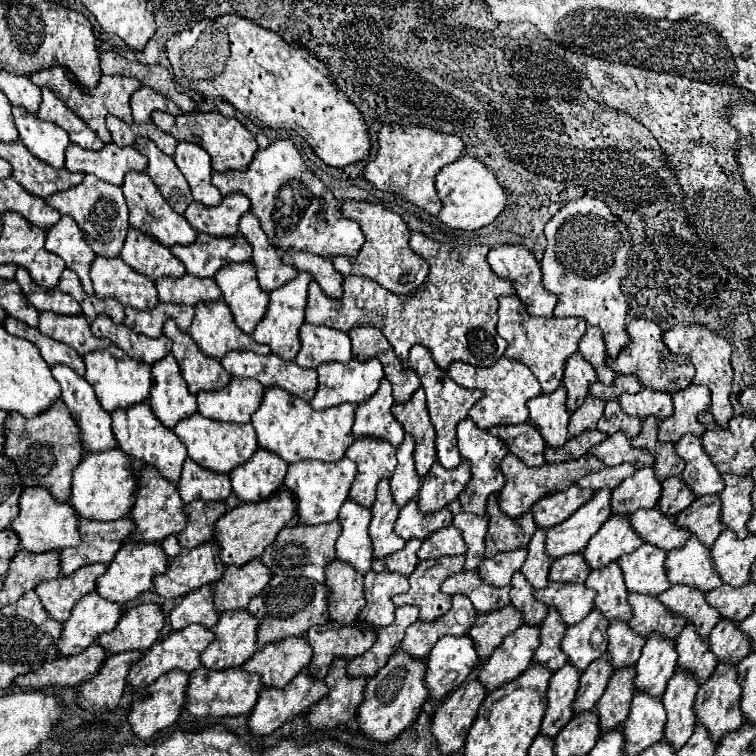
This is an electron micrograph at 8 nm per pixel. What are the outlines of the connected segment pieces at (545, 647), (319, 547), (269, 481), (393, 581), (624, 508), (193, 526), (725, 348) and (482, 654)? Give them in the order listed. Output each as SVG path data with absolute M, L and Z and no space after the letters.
M549 610L547 618L539 626L541 644L533 654L533 662L549 668L551 672L557 672L567 662L567 656L561 652L563 634L565 626L559 622L559 614L555 614L555 610Z
M329 522L323 526L293 526L283 528L275 542L265 548L261 562L271 570L271 574L281 576L305 576L315 582L325 582L325 566L335 560L335 542L341 534L339 522Z
M257 450L253 458L243 466L237 466L229 478L233 492L241 502L259 502L283 486L285 472L287 462L283 462L283 458L275 458L265 450Z
M367 572L365 576L365 608L359 614L359 620L365 620L371 628L383 628L393 622L395 606L391 598L395 594L407 592L407 578L391 572Z
M639 468L611 492L611 514L631 516L635 510L651 510L657 506L659 494L661 484L653 468Z
M195 500L185 504L183 512L187 514L187 526L177 534L177 540L183 548L195 548L213 540L213 528L215 522L225 514L225 502Z
M675 326L671 328L667 334L663 334L663 342L665 346L673 352L673 354L681 354L687 356L693 366L695 366L695 378L693 384L705 384L711 390L711 408L709 412L713 414L717 426L727 426L727 422L733 416L731 410L731 402L729 402L729 394L731 394L731 380L733 380L733 368L731 368L731 344L725 338L719 338L717 334L713 334L711 330L703 328L703 326Z
M513 606L495 610L495 614L479 614L473 628L469 630L469 638L475 642L479 654L479 664L489 660L489 656L503 642L503 638L515 632L521 624L523 618L519 618L519 612Z

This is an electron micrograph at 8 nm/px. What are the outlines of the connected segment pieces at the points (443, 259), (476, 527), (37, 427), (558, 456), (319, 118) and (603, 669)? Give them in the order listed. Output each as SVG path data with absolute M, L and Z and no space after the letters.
M413 232L409 248L429 264L429 276L419 290L397 296L371 282L371 278L351 276L343 280L343 298L335 300L327 298L313 280L309 284L305 322L329 326L341 332L349 332L357 326L377 326L385 338L389 338L399 360L407 360L409 350L415 344L421 344L431 352L433 362L441 370L447 370L449 364L457 360L481 368L493 366L505 354L507 346L495 330L497 298L513 296L515 288L491 272L485 260L487 246L471 246L465 252L451 254L441 252L443 244L433 242L425 234Z
M457 514L453 516L453 526L463 532L463 540L467 544L467 556L463 570L475 570L485 552L485 532L487 532L487 518L475 518L475 514Z
M63 400L31 420L9 414L5 420L3 454L15 462L23 486L41 486L49 490L57 502L67 502L71 496L71 472L81 462L83 448L79 442L79 428L71 414L67 414Z
M587 430L577 438L571 438L565 446L561 446L559 450L555 448L545 448L545 460L551 462L567 462L567 460L577 460L585 454L589 454L589 450L597 444L603 442L603 438L607 438L603 432L599 430Z
M237 14L219 16L219 26L223 26L231 38L227 70L221 70L219 78L211 78L211 82L191 86L193 92L233 104L257 126L295 130L327 166L343 168L367 160L371 144L365 120L337 88L331 70L323 60L309 54L309 50L287 44L273 30Z
M607 654L599 660L595 660L579 678L579 690L575 694L575 702L573 702L573 712L581 714L581 712L591 712L597 704L597 700L601 698L601 694L605 692L605 686L611 678L613 670L611 664L607 662Z

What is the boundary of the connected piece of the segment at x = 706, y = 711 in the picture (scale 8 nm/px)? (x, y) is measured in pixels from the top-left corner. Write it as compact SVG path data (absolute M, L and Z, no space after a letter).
M717 664L715 674L711 674L711 678L703 686L699 686L699 692L697 692L695 704L693 704L693 712L697 718L695 724L707 728L711 734L711 740L715 744L719 744L723 736L741 728L743 714L739 710L739 684L735 682L735 666L719 666Z

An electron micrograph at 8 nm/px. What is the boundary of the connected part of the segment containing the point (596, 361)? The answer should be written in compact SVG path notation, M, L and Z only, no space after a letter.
M587 326L587 332L579 342L579 352L595 368L599 382L609 386L615 380L615 374L611 374L611 370L607 370L607 364L605 364L603 334L599 334L599 330L595 330L595 326Z

